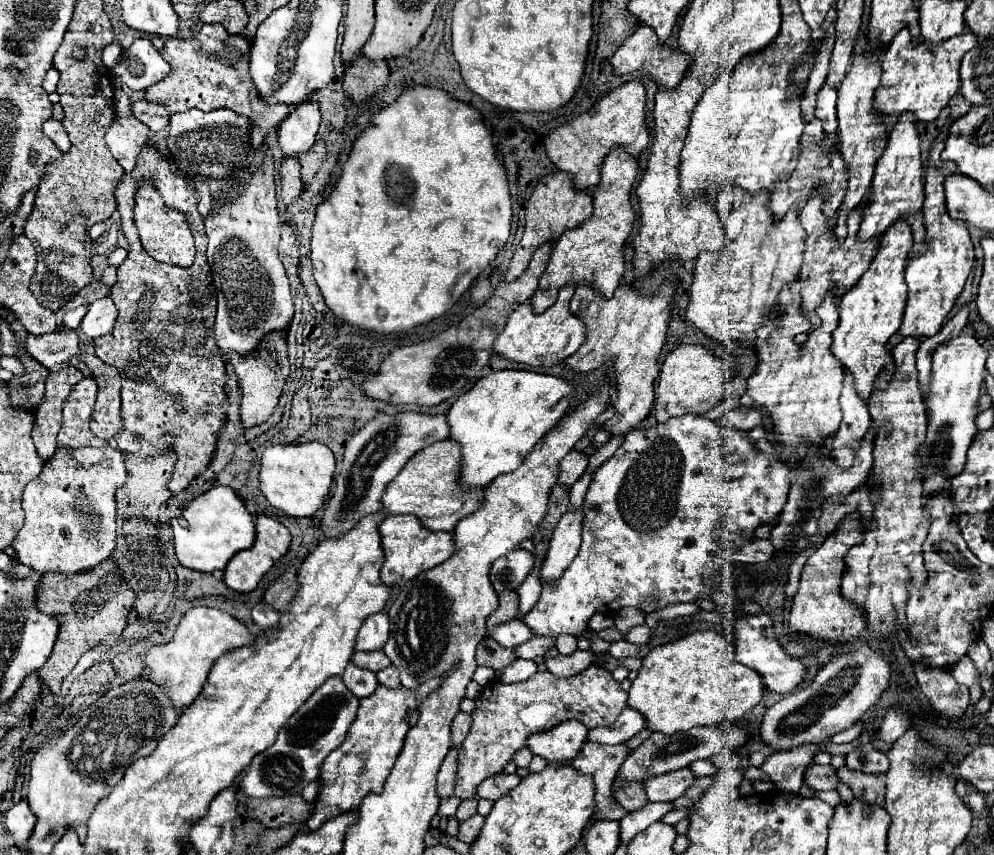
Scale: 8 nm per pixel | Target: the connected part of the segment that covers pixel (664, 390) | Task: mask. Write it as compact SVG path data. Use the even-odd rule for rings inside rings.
M681 345L667 355L659 371L659 385L657 385L657 399L655 399L655 419L659 423L681 417L687 413L703 415L711 407L715 407L727 391L731 379L727 377L727 361L713 355L703 345Z

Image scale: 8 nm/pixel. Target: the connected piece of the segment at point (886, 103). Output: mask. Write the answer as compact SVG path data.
M903 27L883 51L883 81L875 91L875 111L893 117L903 111L913 111L919 121L937 119L939 111L949 103L949 99L959 93L961 57L971 51L975 43L975 33L969 33L969 29L959 33L959 37L949 37L947 41L941 41L941 45L931 45L929 41L913 43L909 29Z

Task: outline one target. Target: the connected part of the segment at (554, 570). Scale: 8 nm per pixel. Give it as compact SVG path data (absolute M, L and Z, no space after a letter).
M579 507L575 511L567 511L559 519L549 541L549 551L545 555L545 563L541 569L541 581L553 581L575 559L581 545L583 513L585 513L585 507Z

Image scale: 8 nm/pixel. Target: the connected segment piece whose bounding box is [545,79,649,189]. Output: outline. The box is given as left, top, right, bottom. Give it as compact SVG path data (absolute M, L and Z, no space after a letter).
M635 79L607 93L591 111L555 129L545 139L545 149L549 159L557 165L557 169L571 173L579 189L589 189L599 183L603 159L613 145L623 145L627 153L639 155L647 147L647 143L649 143L647 91L645 91L645 85L639 79Z

